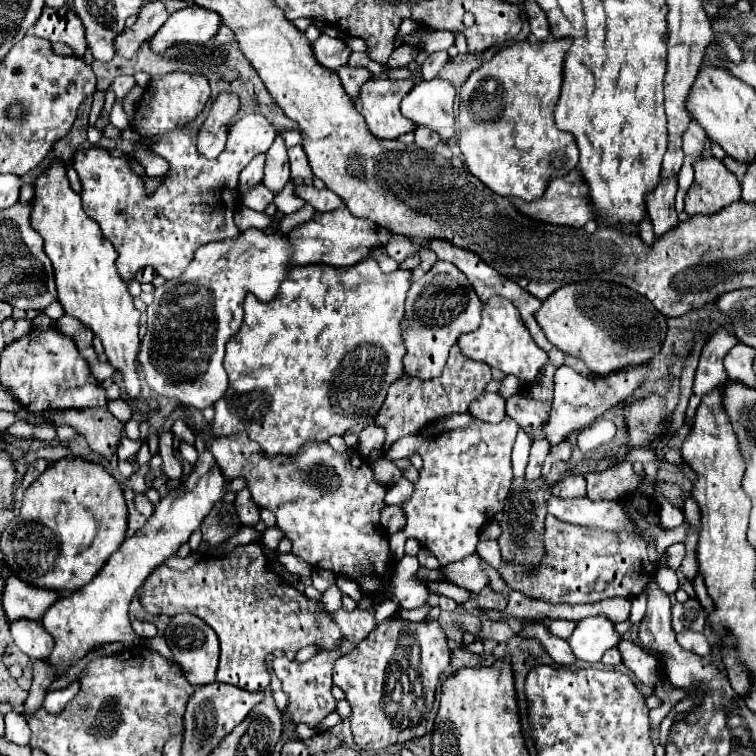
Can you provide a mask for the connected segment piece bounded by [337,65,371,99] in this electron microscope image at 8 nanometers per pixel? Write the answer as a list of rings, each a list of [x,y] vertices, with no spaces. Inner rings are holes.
[[[341,65],[341,69],[337,69],[337,75],[341,79],[343,89],[349,93],[349,97],[357,97],[359,87],[365,83],[365,79],[369,79],[369,71],[365,67],[351,67],[351,65]]]

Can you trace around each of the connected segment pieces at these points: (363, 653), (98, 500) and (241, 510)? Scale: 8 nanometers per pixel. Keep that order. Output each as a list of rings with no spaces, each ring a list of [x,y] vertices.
[[[395,615],[379,623],[359,645],[341,655],[333,669],[333,683],[343,689],[351,705],[355,743],[365,751],[381,751],[423,737],[449,655],[445,633],[437,621],[407,623]]]
[[[65,457],[51,463],[33,485],[25,491],[17,523],[7,523],[1,537],[5,565],[23,581],[57,589],[73,591],[85,587],[105,565],[109,555],[121,545],[127,533],[127,503],[121,483],[101,465],[81,457]]]
[[[247,487],[237,493],[235,509],[237,509],[237,515],[239,515],[239,519],[241,519],[241,523],[245,527],[255,527],[259,523],[259,507],[253,501],[253,497],[251,497]]]

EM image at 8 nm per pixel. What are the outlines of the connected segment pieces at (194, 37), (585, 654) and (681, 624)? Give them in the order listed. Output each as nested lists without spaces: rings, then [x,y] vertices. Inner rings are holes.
[[[191,5],[169,15],[165,25],[153,37],[151,47],[157,55],[163,55],[175,43],[207,43],[217,35],[219,27],[221,17],[215,11]]]
[[[587,617],[577,623],[575,631],[567,639],[577,659],[587,663],[599,663],[609,647],[615,647],[621,637],[615,633],[613,623],[605,617]]]
[[[689,599],[685,603],[673,605],[673,629],[679,633],[683,629],[703,631],[707,623],[707,613],[697,599]]]

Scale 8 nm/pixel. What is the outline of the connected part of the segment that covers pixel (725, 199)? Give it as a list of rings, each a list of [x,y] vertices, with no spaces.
[[[709,157],[695,161],[695,181],[685,195],[687,215],[713,215],[741,199],[741,183],[723,165],[723,161]]]

